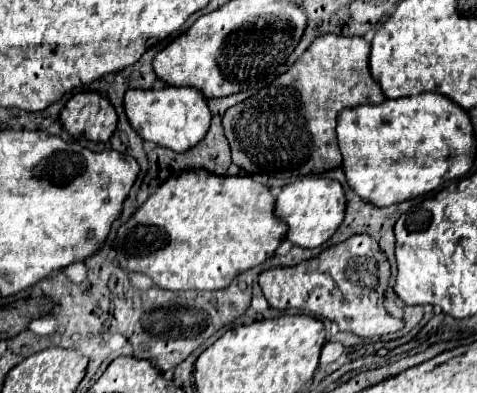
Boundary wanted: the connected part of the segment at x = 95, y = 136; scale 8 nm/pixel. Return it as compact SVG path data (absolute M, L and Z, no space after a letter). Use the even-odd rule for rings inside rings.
M97 91L75 93L59 115L63 129L79 139L109 141L117 129L117 113L107 97Z

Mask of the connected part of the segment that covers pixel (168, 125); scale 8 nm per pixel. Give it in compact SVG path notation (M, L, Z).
M163 87L163 89L129 89L125 93L125 113L131 127L145 139L171 151L185 153L203 141L211 125L211 113L205 95L189 87Z

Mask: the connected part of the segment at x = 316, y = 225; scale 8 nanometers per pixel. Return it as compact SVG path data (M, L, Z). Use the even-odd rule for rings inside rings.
M305 177L295 183L289 183L281 189L275 201L275 215L289 225L287 239L293 245L307 249L315 249L327 243L335 235L335 231L343 225L345 211L347 211L347 197L343 185L327 177Z

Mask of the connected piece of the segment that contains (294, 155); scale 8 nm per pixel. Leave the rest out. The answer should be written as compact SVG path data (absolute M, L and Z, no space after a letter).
M327 33L317 37L295 65L257 95L231 107L223 117L233 163L265 183L269 177L293 179L341 167L335 123L343 109L377 105L385 95L369 71L371 43L363 37Z

